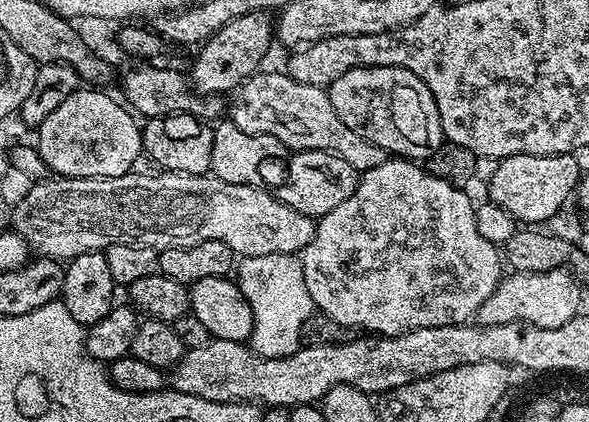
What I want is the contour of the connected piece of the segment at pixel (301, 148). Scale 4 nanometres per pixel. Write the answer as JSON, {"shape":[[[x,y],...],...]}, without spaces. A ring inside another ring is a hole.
{"shape":[[[259,70],[237,89],[238,101],[234,104],[232,123],[240,126],[248,134],[268,134],[286,144],[287,149],[299,152],[331,152],[358,173],[372,170],[372,166],[380,166],[388,158],[387,152],[380,146],[368,142],[356,130],[344,126],[332,110],[330,93],[325,87],[317,88],[304,82],[296,82],[285,71],[266,72]]]}

